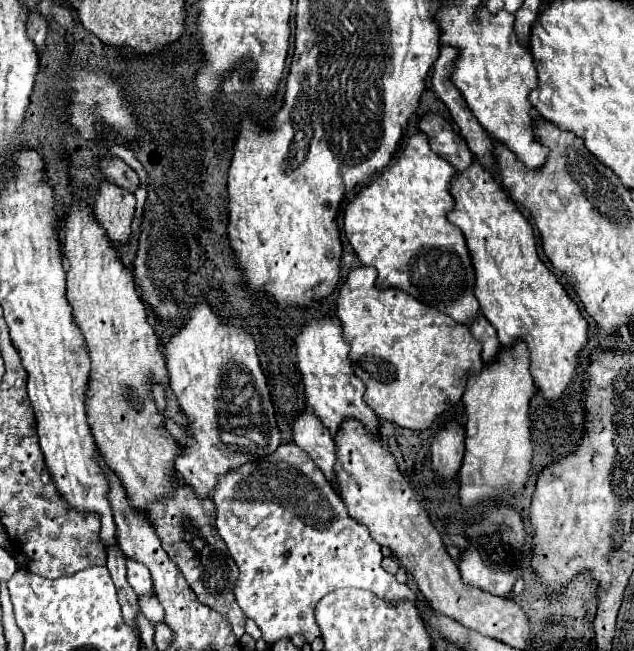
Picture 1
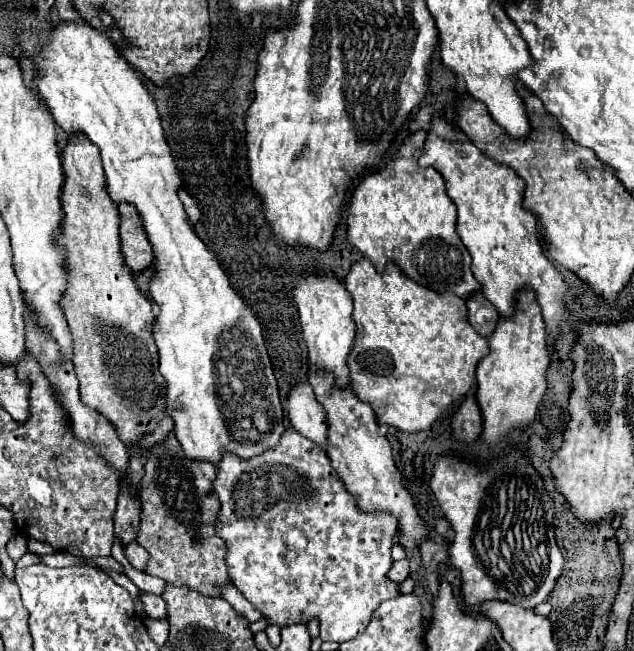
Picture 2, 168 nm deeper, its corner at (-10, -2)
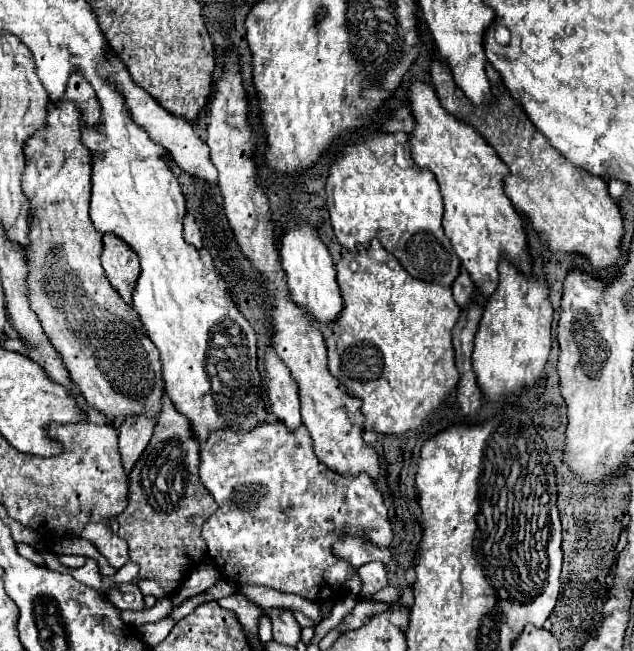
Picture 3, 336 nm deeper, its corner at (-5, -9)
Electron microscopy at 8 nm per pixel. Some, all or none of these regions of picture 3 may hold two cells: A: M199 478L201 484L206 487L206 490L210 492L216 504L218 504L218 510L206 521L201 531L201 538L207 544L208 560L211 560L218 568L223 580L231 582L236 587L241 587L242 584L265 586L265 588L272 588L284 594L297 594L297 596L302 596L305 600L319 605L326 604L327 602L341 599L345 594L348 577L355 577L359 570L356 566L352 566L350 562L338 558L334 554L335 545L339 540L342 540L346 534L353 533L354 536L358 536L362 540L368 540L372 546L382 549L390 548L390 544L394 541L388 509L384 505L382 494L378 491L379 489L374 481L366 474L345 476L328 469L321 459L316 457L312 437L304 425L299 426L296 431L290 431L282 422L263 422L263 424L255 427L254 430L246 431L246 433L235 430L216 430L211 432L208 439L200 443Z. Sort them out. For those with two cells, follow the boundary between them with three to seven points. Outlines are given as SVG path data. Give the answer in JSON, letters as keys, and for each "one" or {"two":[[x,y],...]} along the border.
{"A":"one"}

